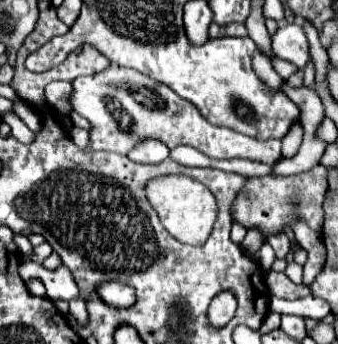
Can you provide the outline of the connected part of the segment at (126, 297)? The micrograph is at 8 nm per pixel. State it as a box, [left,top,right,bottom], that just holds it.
[99,281,135,307]

